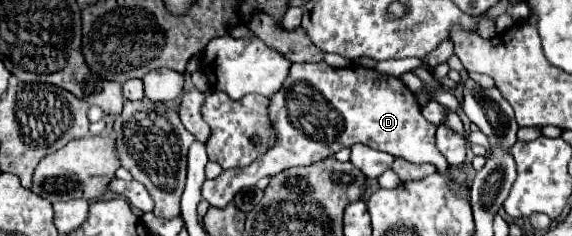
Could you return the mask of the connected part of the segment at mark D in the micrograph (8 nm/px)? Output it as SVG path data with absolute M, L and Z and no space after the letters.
M325 62L293 64L281 90L269 98L269 120L277 134L275 146L247 168L223 170L217 178L205 180L203 198L211 206L225 208L241 188L253 186L259 178L275 176L293 166L313 164L357 142L415 164L431 162L441 174L449 170L447 160L439 156L435 146L437 126L421 116L415 94L399 78L381 78L365 66L331 68Z

